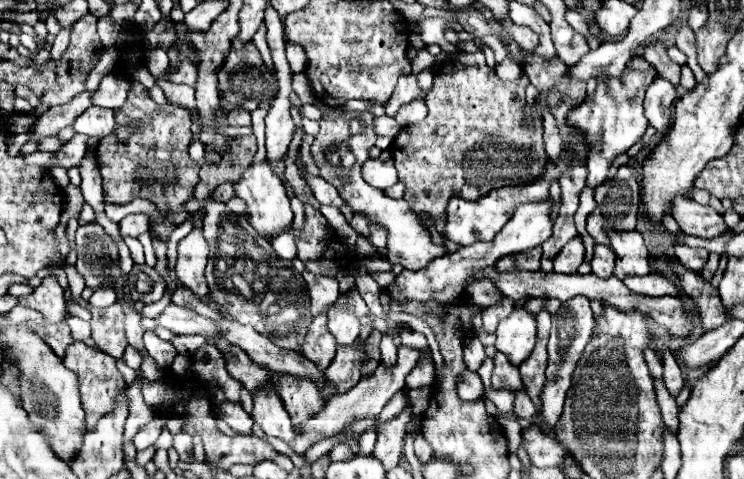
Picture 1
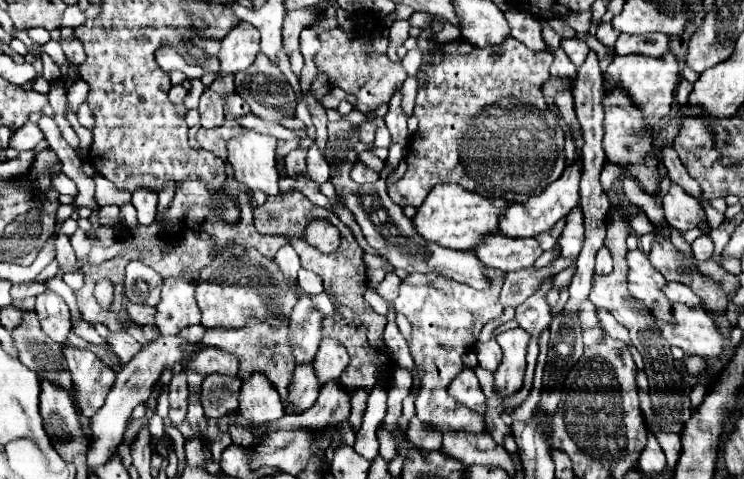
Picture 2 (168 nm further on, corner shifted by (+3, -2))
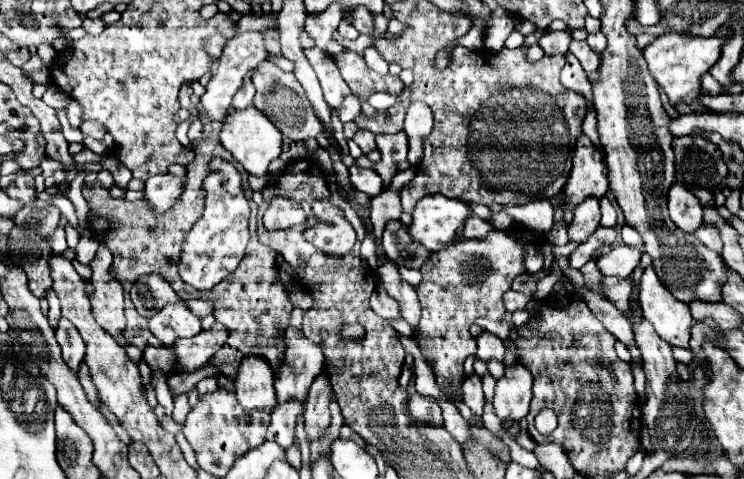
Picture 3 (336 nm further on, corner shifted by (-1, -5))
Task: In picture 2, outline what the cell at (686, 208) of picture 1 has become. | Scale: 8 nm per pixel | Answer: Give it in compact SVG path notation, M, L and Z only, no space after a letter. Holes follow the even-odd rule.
M671 184L671 190L663 198L663 208L669 226L681 232L691 230L705 220L705 210L701 208L701 204L677 184Z

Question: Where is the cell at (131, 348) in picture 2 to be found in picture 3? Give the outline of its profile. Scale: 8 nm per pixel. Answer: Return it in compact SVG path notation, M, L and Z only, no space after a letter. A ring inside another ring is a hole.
M147 347L143 351L143 357L149 367L159 367L159 369L173 369L173 351L165 347Z

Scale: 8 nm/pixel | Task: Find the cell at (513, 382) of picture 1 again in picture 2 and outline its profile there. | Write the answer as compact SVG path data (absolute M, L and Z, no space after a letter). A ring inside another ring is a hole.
M489 340L485 344L477 344L477 360L479 360L479 366L489 370L489 372L495 372L497 366L501 364L501 348L495 340Z

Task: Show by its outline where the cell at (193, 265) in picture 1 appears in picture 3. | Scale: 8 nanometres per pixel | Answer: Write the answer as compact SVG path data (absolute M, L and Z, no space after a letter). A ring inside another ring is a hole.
M179 301L177 305L165 305L155 317L151 317L149 331L163 347L173 347L177 339L197 335L201 331L201 319L195 317L183 301Z

